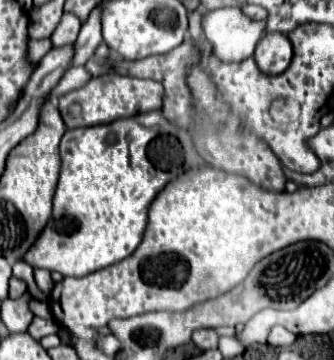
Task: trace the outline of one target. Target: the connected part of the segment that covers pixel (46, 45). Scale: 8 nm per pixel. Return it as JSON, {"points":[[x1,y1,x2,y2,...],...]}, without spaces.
{"points":[[49,38,46,39,30,39,28,44,28,52,30,52,30,60,39,62,42,57,52,49]]}

